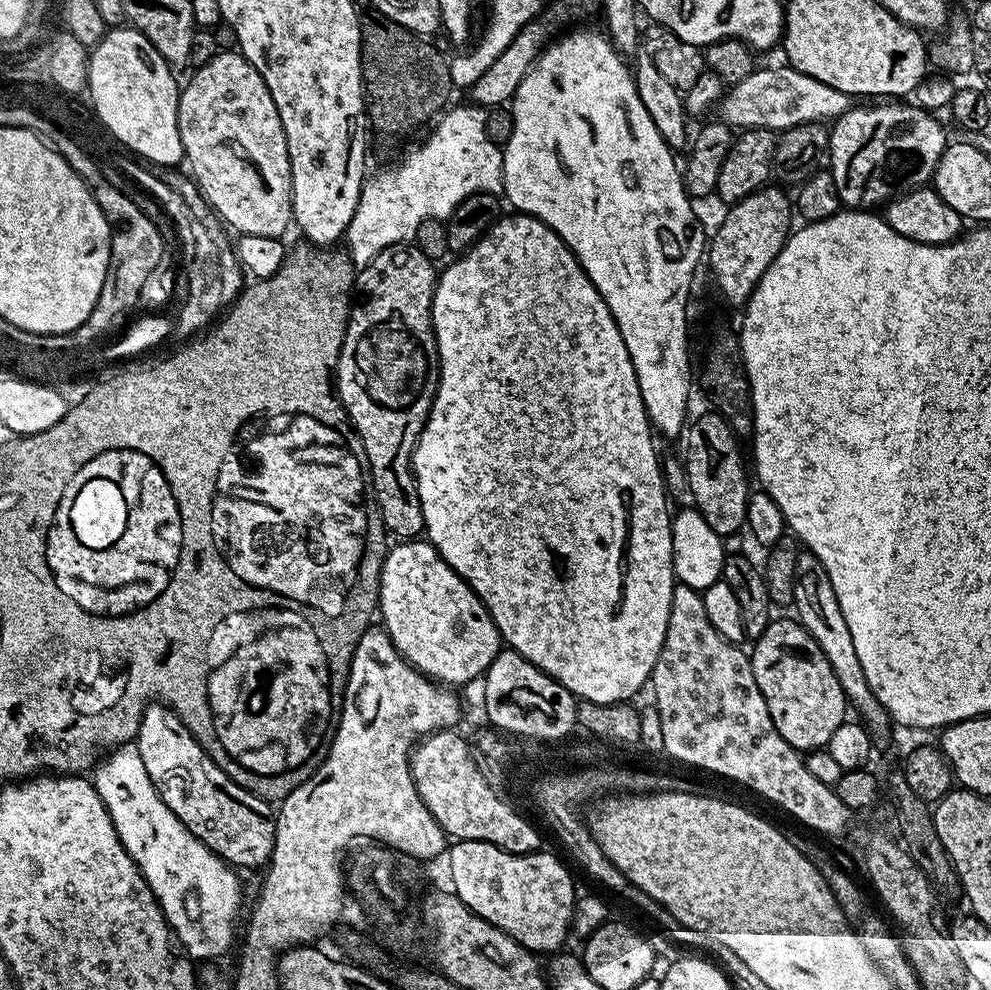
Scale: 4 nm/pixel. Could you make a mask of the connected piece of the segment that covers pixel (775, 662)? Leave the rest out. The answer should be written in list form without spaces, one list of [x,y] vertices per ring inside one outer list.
[[[769,620],[766,630],[750,648],[754,682],[766,698],[766,710],[774,722],[774,730],[786,738],[791,748],[801,754],[827,748],[830,734],[846,723],[844,711],[849,711],[842,681],[836,677],[826,658],[821,641],[807,632],[796,620]]]

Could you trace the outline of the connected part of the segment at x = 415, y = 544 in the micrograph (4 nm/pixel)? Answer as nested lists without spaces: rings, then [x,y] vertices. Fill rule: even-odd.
[[[424,538],[389,547],[380,575],[378,616],[400,655],[423,676],[444,686],[483,677],[502,650],[498,626],[478,594]]]

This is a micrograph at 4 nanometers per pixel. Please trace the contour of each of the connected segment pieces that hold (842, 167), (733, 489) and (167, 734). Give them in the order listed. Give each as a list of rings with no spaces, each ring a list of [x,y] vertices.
[[[872,102],[869,103],[872,104],[869,108],[852,106],[831,125],[826,160],[830,165],[841,205],[845,209],[872,210],[904,192],[925,187],[931,181],[940,156],[950,143],[949,133],[944,133],[943,126],[935,120],[937,117],[931,111],[925,111],[912,102],[904,103],[908,102]]]
[[[708,410],[705,416],[700,416],[696,421],[691,421],[687,429],[688,436],[688,489],[692,491],[692,500],[695,507],[699,508],[701,514],[706,518],[710,530],[714,530],[721,538],[726,535],[740,532],[745,527],[745,516],[747,514],[748,497],[750,487],[748,480],[744,477],[744,468],[740,465],[740,448],[735,433],[730,429],[727,420],[715,411]]]
[[[153,702],[145,708],[140,716],[138,734],[134,741],[138,754],[142,754],[142,766],[146,766],[146,774],[150,774],[150,782],[154,782],[154,790],[174,810],[174,814],[184,825],[197,836],[216,856],[220,856],[237,870],[243,868],[263,869],[272,859],[274,838],[276,837],[276,812],[273,805],[261,796],[247,792],[238,786],[208,756],[208,751],[194,738],[194,734],[174,714],[167,704]]]

